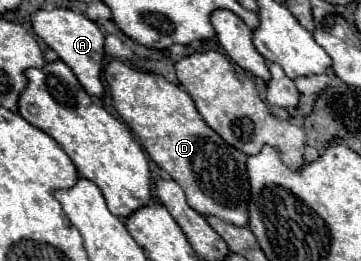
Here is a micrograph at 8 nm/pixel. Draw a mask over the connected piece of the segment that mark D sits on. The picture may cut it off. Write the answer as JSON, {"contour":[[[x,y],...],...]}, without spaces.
{"contour":[[[123,60],[107,62],[103,78],[109,86],[115,110],[135,132],[151,160],[183,188],[187,204],[199,214],[213,214],[225,222],[247,226],[247,156],[205,124],[191,96],[161,74],[137,70]]]}

